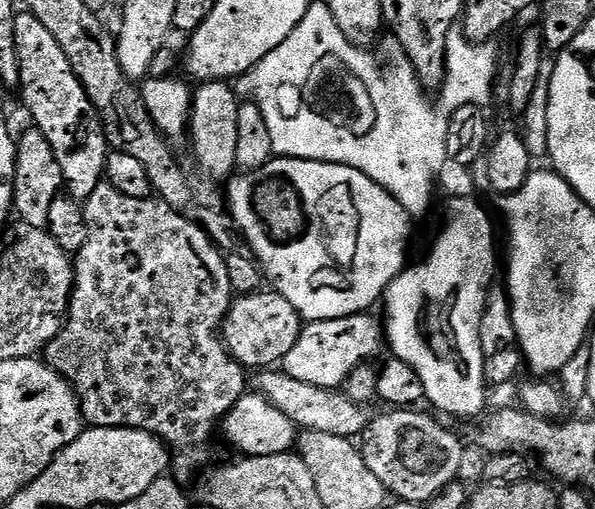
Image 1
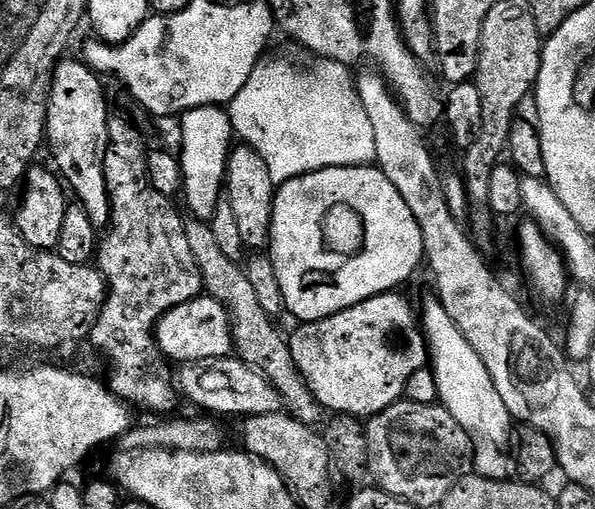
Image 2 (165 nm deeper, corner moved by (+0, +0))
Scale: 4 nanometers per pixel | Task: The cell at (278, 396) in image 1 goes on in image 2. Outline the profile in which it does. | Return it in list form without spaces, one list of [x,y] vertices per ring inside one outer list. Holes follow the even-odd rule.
[[[223,356],[199,360],[193,364],[183,365],[178,372],[178,388],[192,404],[205,408],[213,417],[216,416],[261,416],[281,411],[282,401],[278,390],[260,372],[255,372],[249,364],[238,358]]]

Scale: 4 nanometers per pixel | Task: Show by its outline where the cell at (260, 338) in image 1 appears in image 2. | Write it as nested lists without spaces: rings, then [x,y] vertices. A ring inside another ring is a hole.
[[[201,294],[182,306],[174,306],[156,324],[156,345],[169,361],[180,360],[181,365],[193,364],[199,360],[232,356],[232,319],[213,296]]]

